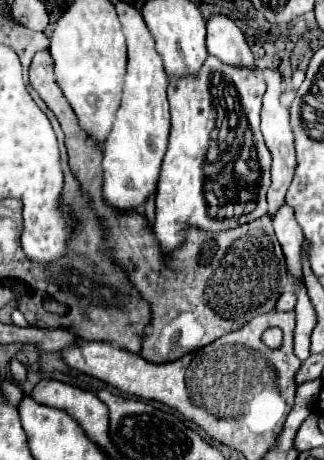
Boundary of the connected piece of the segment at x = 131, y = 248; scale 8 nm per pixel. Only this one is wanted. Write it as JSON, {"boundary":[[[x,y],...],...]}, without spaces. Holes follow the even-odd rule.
{"boundary":[[[39,51],[33,57],[31,69],[29,69],[29,83],[39,93],[39,97],[45,101],[45,105],[53,111],[57,121],[61,123],[61,129],[65,133],[65,145],[69,153],[71,171],[81,181],[83,191],[89,193],[95,213],[107,227],[107,245],[111,247],[115,263],[127,269],[133,285],[141,291],[143,299],[151,303],[153,319],[143,339],[143,351],[141,351],[143,359],[153,361],[153,363],[175,361],[183,357],[185,353],[191,353],[195,349],[201,349],[213,343],[225,333],[237,331],[239,327],[243,327],[245,323],[249,323],[253,317],[261,313],[269,313],[273,309],[293,311],[297,303],[297,295],[285,289],[289,287],[289,273],[297,279],[303,277],[301,273],[303,231],[297,225],[293,217],[293,209],[287,203],[277,209],[273,217],[273,225],[271,225],[271,217],[265,215],[261,219],[255,219],[231,231],[227,229],[219,233],[209,233],[209,231],[191,227],[185,235],[185,241],[173,253],[163,253],[153,233],[153,227],[147,223],[145,215],[137,211],[123,213],[111,207],[103,199],[103,169],[101,169],[103,149],[95,139],[91,139],[79,127],[77,115],[73,113],[69,103],[63,99],[63,93],[55,85],[53,63],[51,63],[49,51]],[[273,227],[275,227],[275,233],[273,233]],[[285,257],[287,257],[287,265],[285,265]],[[181,315],[191,315],[191,335],[187,335],[187,329],[175,331],[171,337],[173,349],[169,349],[167,355],[163,357],[157,353],[155,343],[159,341],[163,329]]]}

